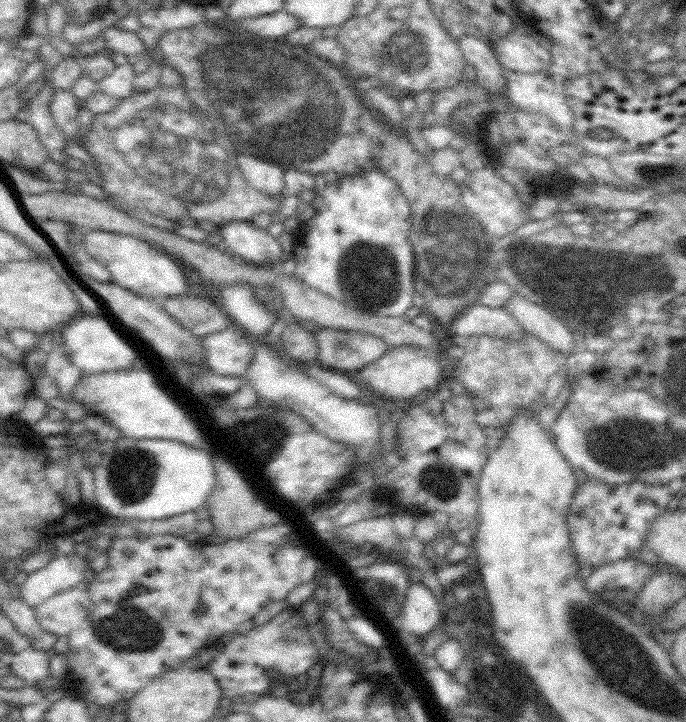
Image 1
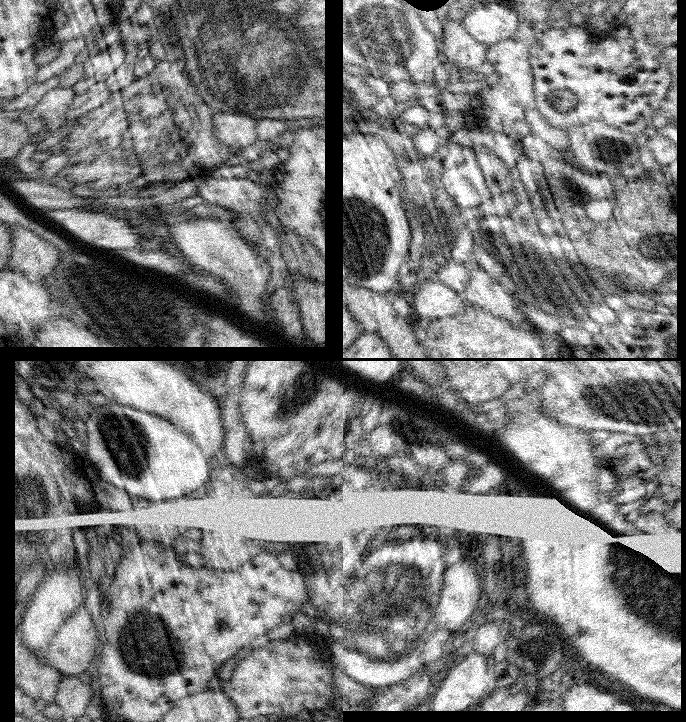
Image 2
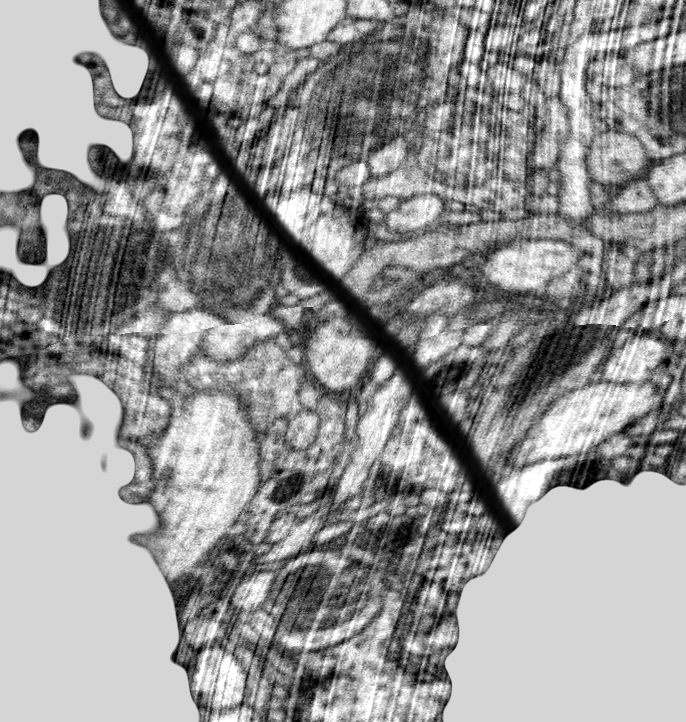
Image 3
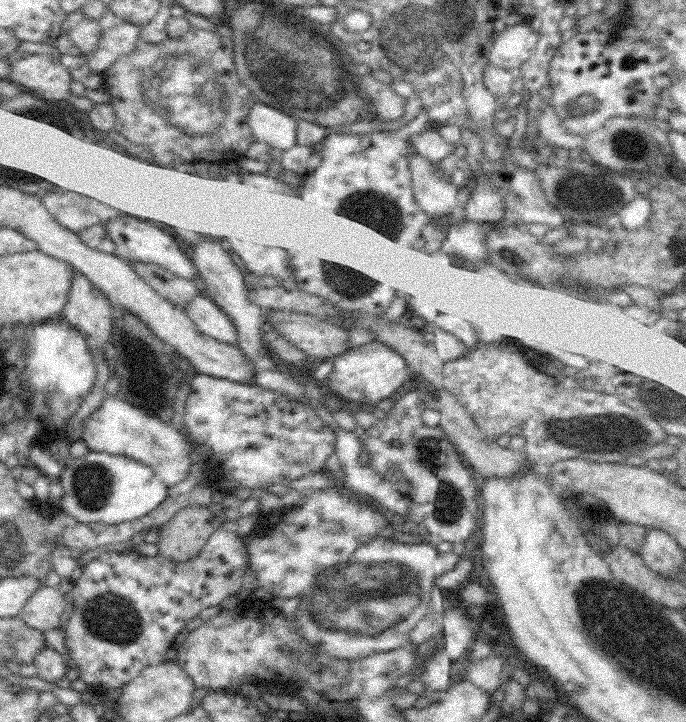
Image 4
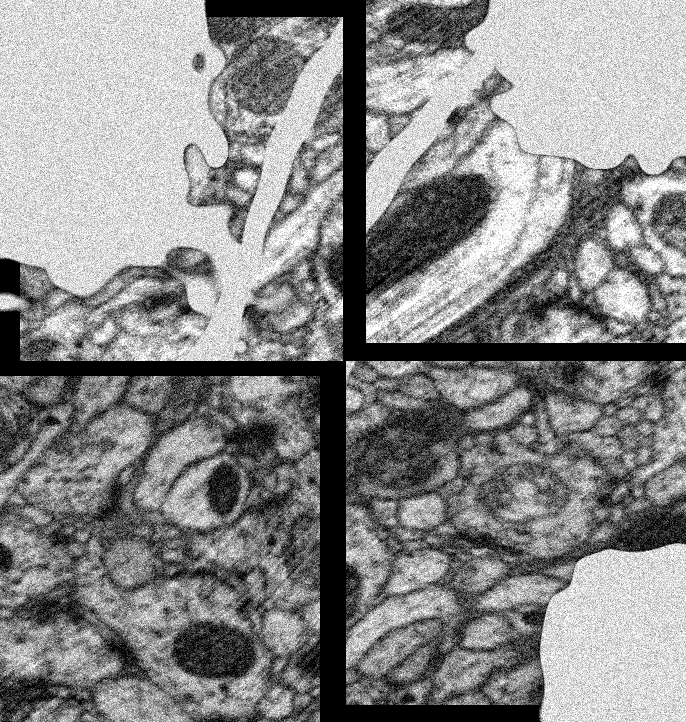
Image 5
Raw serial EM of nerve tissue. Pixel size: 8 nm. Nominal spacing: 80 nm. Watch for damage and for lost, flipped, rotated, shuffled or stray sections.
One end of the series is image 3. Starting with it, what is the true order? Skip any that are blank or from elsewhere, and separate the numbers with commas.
3, 1, 2, 4, 5

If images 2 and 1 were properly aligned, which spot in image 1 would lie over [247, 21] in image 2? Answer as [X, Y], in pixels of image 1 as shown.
[273, 63]

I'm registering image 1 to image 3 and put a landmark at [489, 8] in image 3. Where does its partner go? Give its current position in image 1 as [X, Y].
[130, 11]

